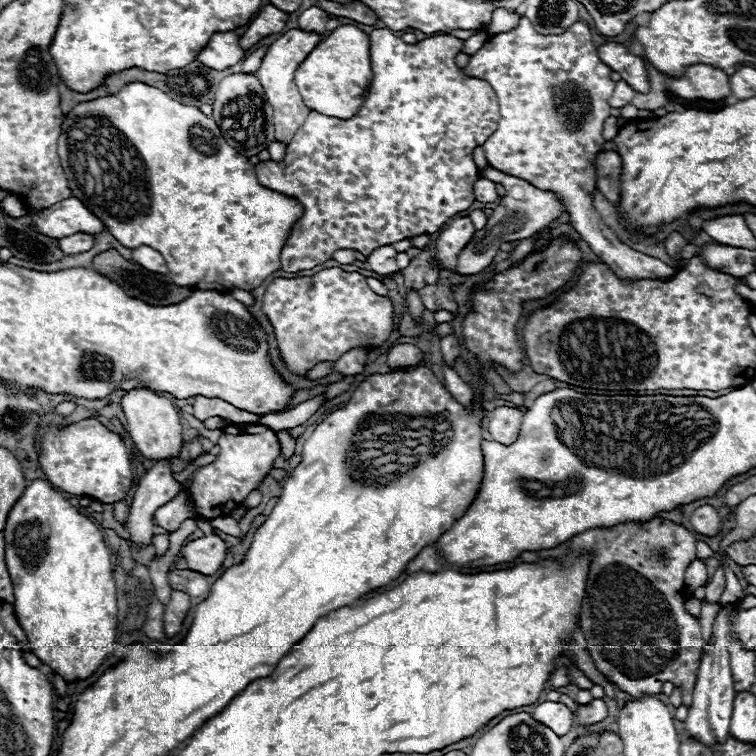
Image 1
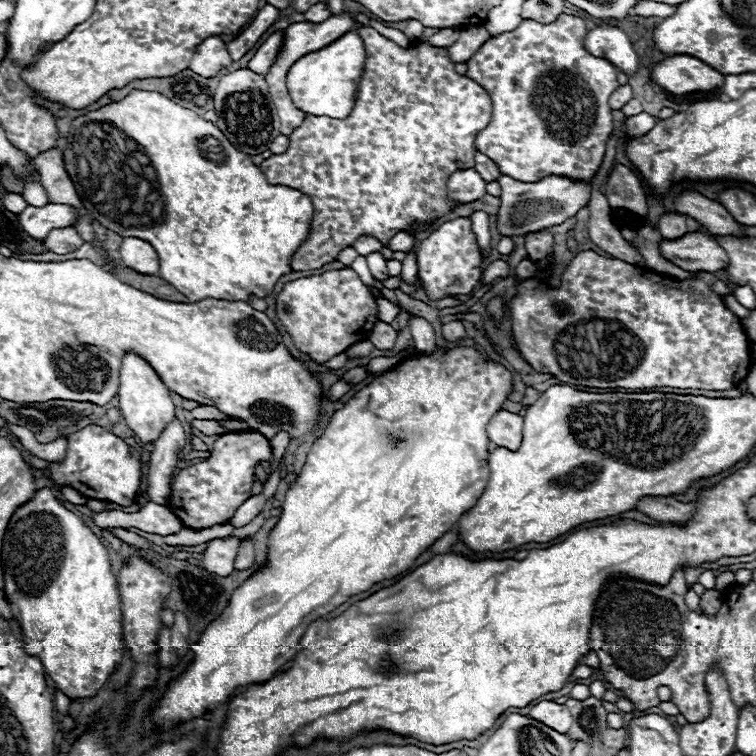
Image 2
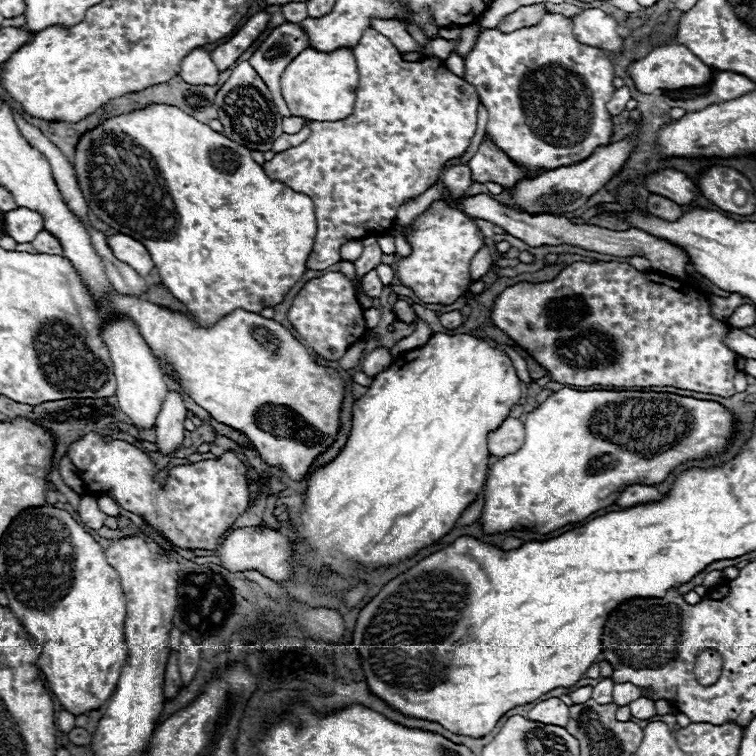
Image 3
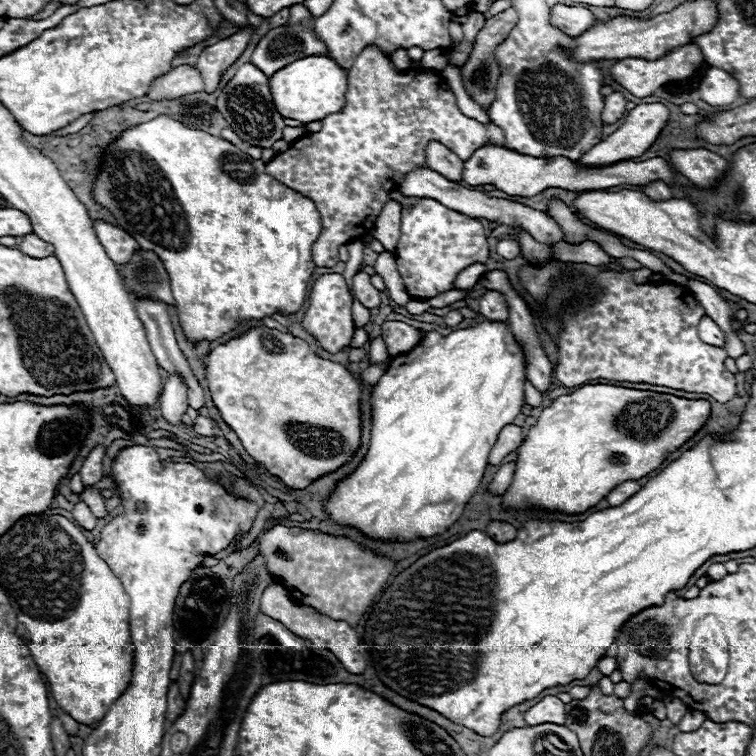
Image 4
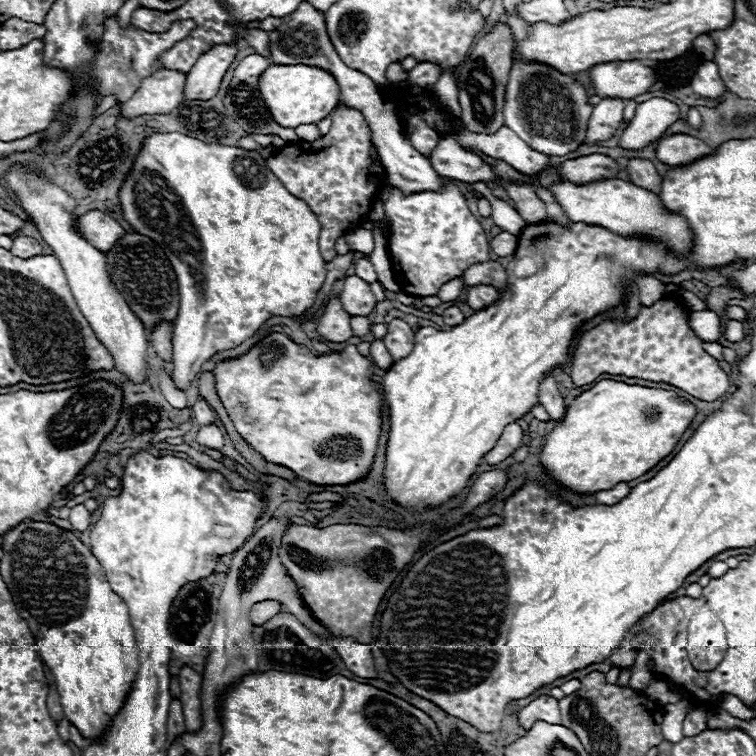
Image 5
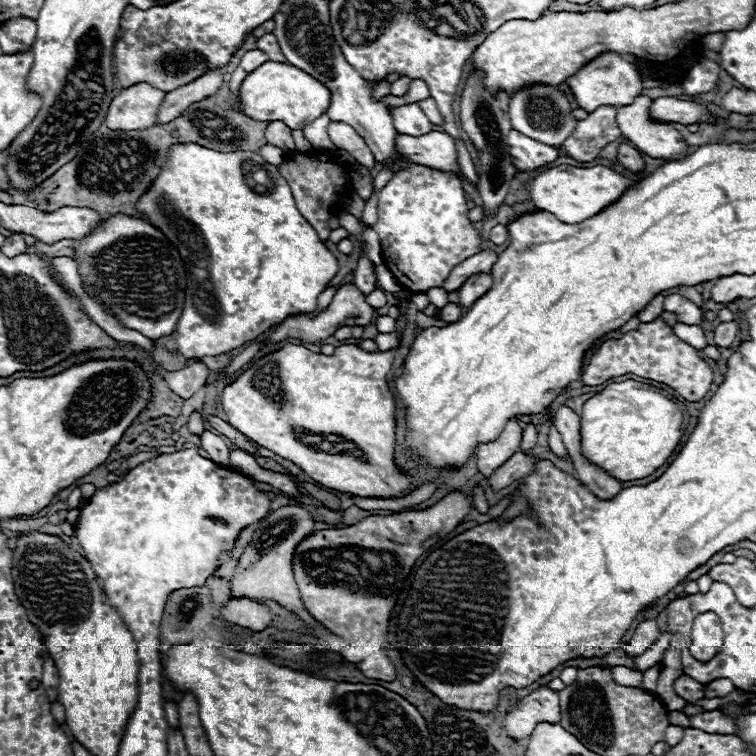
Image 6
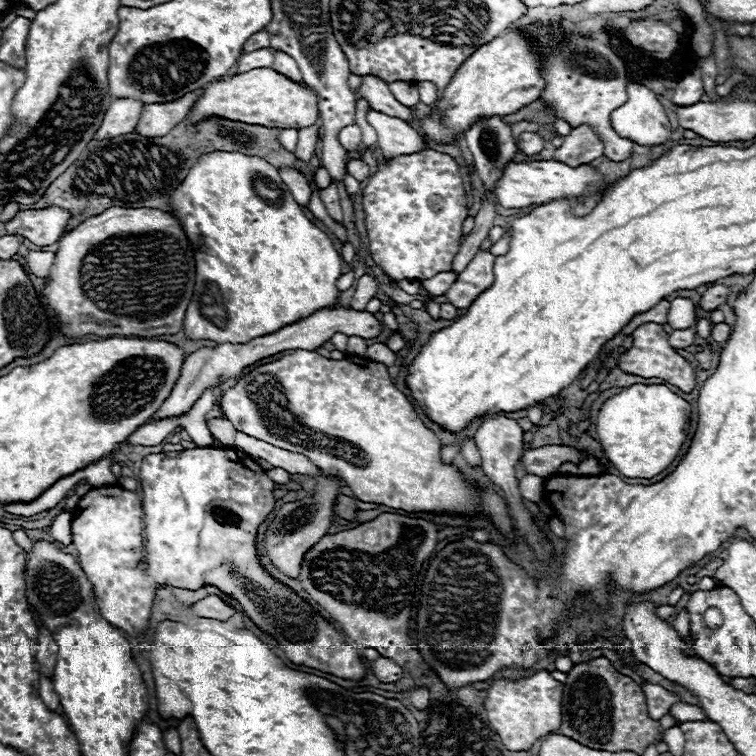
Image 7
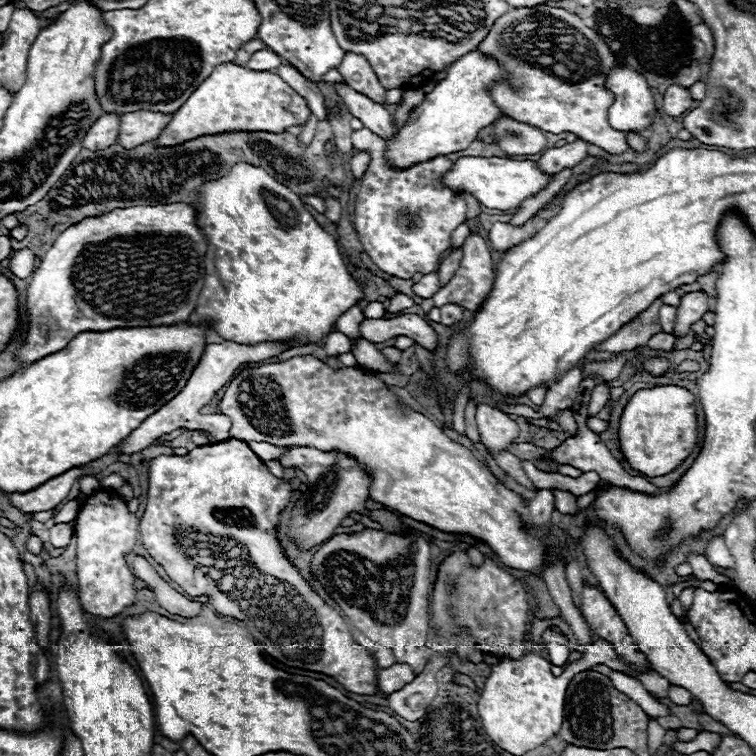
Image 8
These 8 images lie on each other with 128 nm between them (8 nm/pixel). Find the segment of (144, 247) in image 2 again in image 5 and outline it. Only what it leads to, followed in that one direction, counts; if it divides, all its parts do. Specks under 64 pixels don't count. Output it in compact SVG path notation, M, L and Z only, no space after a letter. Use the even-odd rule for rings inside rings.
M98 210L80 216L78 230L102 252L108 252L122 236L126 236L126 230L116 220Z

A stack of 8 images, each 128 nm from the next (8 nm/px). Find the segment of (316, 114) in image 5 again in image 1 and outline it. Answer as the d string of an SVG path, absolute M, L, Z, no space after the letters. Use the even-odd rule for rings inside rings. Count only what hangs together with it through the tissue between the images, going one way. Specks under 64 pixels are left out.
M342 24L336 30L332 30L308 54L304 64L300 64L300 68L294 74L298 92L310 110L316 110L318 114L324 114L324 116L342 118L342 120L352 118L360 110L360 106L364 104L370 80L372 80L370 38L366 32L358 30L352 24Z

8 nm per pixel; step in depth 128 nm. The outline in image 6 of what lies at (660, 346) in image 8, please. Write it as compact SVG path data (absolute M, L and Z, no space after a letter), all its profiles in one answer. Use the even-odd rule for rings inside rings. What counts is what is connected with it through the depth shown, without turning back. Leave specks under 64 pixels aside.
M678 322L678 324L674 324L674 332L676 332L676 336L680 340L692 344L698 350L704 350L708 346L706 336L704 336L704 330L700 326L688 326L688 324L680 324Z

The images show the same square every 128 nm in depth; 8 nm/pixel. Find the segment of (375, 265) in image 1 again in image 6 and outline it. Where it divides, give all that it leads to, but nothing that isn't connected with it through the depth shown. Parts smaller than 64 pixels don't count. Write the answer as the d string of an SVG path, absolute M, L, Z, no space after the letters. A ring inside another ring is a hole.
M344 284L334 294L330 306L324 312L320 312L316 318L312 318L312 320L308 320L308 318L288 318L280 324L278 330L274 330L266 338L266 342L270 342L270 340L272 342L284 342L286 338L298 338L298 340L316 344L316 342L322 342L324 338L328 338L330 334L334 334L336 328L340 328L340 326L356 326L356 324L358 326L368 326L372 316L374 316L374 308L366 302L366 296L354 284Z

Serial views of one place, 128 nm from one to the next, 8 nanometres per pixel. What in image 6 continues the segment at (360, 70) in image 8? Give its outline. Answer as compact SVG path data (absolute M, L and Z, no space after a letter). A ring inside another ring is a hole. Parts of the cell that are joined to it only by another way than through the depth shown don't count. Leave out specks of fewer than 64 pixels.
M406 104L392 112L394 116L394 128L408 136L424 136L432 132L432 124L426 118L426 114L420 110L418 104Z

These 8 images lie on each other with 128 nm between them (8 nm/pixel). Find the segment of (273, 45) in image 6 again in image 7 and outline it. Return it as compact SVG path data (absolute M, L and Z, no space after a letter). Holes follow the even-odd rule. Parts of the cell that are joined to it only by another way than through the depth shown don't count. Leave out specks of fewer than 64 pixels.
M272 50L272 54L274 54L274 64L272 64L272 68L276 68L276 72L280 72L280 74L296 80L296 82L302 82L302 74L300 74L296 62L294 62L286 52L282 52L282 50Z

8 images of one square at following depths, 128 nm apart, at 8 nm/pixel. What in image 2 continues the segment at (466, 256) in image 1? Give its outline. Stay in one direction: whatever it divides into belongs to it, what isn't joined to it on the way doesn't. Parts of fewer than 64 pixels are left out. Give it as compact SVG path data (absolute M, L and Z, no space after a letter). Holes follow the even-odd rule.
M502 174L498 182L502 186L502 194L496 216L496 230L502 236L526 236L530 232L562 224L566 218L572 218L580 208L584 208L590 198L590 186L562 176L546 176L538 182L520 182Z

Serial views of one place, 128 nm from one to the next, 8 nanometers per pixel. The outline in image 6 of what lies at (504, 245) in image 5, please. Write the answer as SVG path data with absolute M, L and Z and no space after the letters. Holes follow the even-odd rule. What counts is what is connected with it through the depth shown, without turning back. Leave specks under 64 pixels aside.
M502 224L494 226L492 232L490 232L490 240L492 240L496 246L502 246L502 244L508 240L508 228L502 226Z

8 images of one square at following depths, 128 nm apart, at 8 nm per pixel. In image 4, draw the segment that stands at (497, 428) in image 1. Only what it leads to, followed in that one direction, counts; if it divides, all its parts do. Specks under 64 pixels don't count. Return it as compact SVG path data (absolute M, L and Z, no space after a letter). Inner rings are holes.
M516 424L504 426L498 434L498 440L496 440L496 444L490 452L488 462L490 464L500 464L510 452L514 452L522 444L522 440L524 440L524 430L520 426L516 426Z

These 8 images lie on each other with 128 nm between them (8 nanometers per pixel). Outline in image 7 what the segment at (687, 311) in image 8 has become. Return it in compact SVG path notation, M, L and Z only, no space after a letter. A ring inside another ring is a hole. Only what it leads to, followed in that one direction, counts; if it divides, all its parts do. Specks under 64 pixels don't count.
M724 284L710 286L710 288L702 294L702 298L700 298L700 308L702 308L702 310L716 310L720 304L726 302L728 294L730 294L730 288L724 286Z

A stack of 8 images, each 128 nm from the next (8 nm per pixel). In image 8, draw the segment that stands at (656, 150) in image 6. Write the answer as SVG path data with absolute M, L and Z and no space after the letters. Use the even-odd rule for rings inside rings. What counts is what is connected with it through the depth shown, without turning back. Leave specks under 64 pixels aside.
M618 64L618 68L608 76L606 84L616 96L614 104L608 110L612 128L620 132L640 134L654 124L658 108L644 76L628 66Z

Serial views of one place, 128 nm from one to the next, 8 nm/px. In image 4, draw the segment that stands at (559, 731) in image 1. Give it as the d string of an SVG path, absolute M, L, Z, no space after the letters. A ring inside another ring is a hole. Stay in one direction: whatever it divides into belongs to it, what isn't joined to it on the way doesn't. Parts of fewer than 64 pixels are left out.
M546 696L524 714L524 720L528 726L536 726L536 724L544 724L544 722L564 724L566 722L566 708L556 696Z

